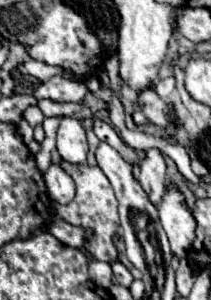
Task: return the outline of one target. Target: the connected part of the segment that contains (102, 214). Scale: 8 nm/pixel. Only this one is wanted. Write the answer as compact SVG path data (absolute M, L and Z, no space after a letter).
M60 158L58 164L76 182L76 194L78 194L78 198L74 198L67 205L59 205L51 201L49 204L50 218L48 223L62 220L68 224L72 224L72 226L88 228L92 232L92 238L84 240L84 248L96 260L102 260L102 262L110 262L112 260L114 262L116 256L118 256L116 246L114 246L114 236L116 236L116 230L120 226L120 218L118 218L118 200L114 196L114 190L110 186L108 178L104 176L104 172L98 166L88 166L88 164L78 164L76 166L76 164L70 164L70 162L62 160L62 158Z

